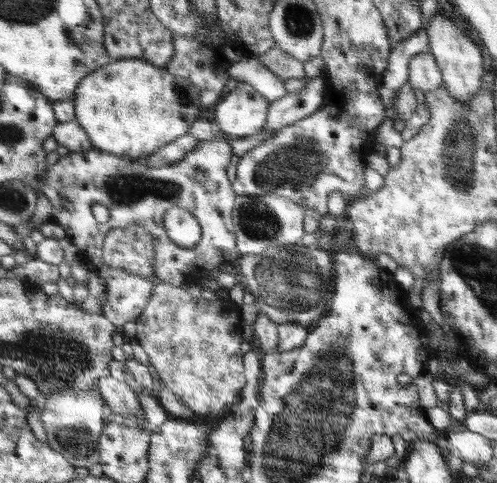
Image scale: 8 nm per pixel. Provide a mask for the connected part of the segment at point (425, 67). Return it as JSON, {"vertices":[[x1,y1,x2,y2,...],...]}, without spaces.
{"vertices":[[431,52,417,53,408,63,408,83,424,93,433,93,442,83,442,73]]}

